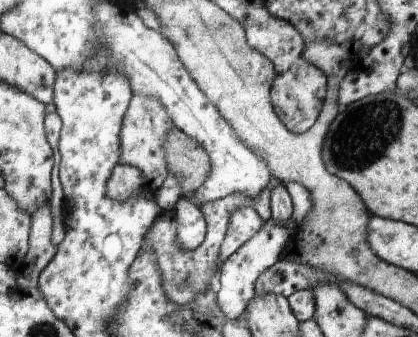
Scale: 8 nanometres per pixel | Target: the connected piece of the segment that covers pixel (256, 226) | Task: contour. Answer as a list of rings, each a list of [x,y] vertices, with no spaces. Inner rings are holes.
[[[248,205],[239,207],[231,215],[229,229],[226,239],[222,245],[222,257],[227,258],[248,242],[262,227],[264,227],[265,219]]]

